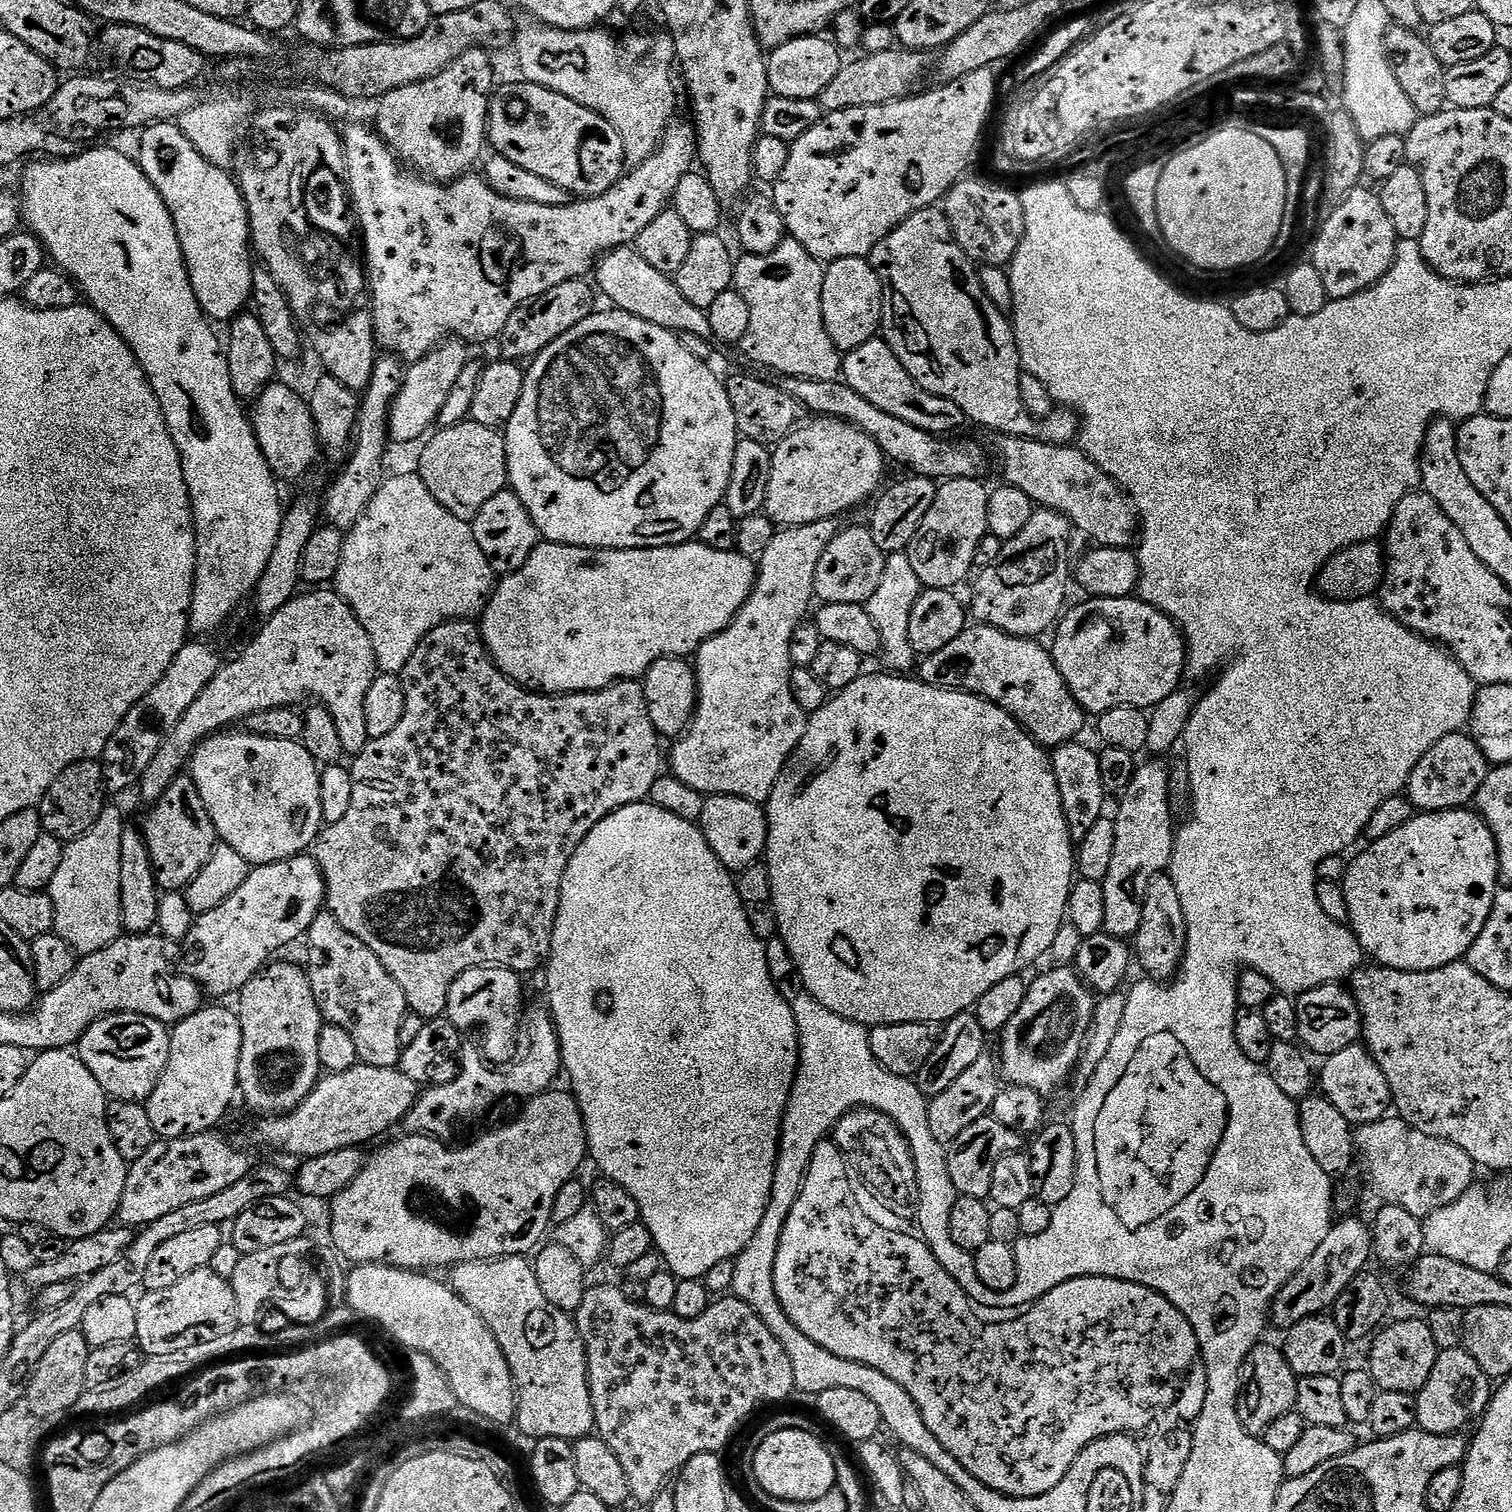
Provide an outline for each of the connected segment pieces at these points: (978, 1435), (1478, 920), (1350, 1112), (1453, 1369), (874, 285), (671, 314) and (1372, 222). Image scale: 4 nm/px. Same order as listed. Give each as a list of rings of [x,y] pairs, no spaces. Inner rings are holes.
[[[813,1163],[809,1167],[800,1197],[794,1202],[792,1213],[784,1224],[784,1232],[780,1235],[780,1247],[776,1250],[776,1261],[772,1274],[772,1285],[784,1315],[806,1338],[810,1338],[818,1346],[830,1350],[843,1360],[853,1360],[859,1364],[870,1366],[890,1378],[898,1386],[902,1386],[910,1394],[910,1398],[920,1407],[926,1426],[936,1435],[936,1440],[954,1459],[974,1478],[978,1478],[987,1488],[992,1488],[1004,1496],[1023,1498],[1046,1494],[1062,1482],[1066,1470],[1077,1458],[1078,1452],[1095,1440],[1103,1441],[1105,1434],[1112,1429],[1140,1428],[1144,1424],[1144,1400],[1178,1400],[1182,1410],[1190,1410],[1198,1416],[1206,1402],[1206,1370],[1204,1359],[1200,1354],[1198,1338],[1190,1326],[1187,1316],[1175,1308],[1165,1296],[1150,1290],[1141,1284],[1115,1280],[1110,1277],[1076,1277],[1062,1282],[1056,1289],[1050,1290],[1040,1300],[1035,1301],[1028,1315],[1018,1320],[1008,1320],[1005,1324],[983,1324],[975,1316],[974,1305],[963,1292],[958,1282],[939,1264],[938,1258],[928,1244],[919,1235],[907,1236],[904,1232],[880,1232],[880,1228],[860,1209],[856,1201],[857,1193],[839,1163],[828,1165]],[[880,1244],[880,1252],[888,1256],[888,1264],[856,1264],[861,1256],[868,1260],[872,1256],[872,1247]]]
[[[1453,810],[1451,812],[1426,812],[1413,815],[1398,830],[1386,834],[1386,838],[1373,840],[1368,849],[1348,868],[1348,873],[1342,879],[1344,897],[1348,907],[1347,923],[1356,935],[1356,940],[1365,953],[1373,956],[1377,965],[1403,972],[1429,972],[1435,968],[1444,968],[1448,964],[1463,961],[1467,957],[1470,946],[1482,934],[1486,922],[1490,918],[1490,910],[1494,906],[1496,889],[1498,887],[1498,865],[1496,862],[1496,840],[1484,817],[1472,810]]]
[[[1353,1046],[1338,1050],[1338,1054],[1323,1061],[1324,1069],[1318,1072],[1318,1084],[1322,1086],[1324,1099],[1329,1100],[1353,1126],[1373,1124],[1375,1120],[1385,1119],[1387,1108],[1390,1108],[1392,1091],[1388,1089],[1386,1074],[1378,1062],[1368,1053],[1367,1047]]]
[[[1448,1348],[1437,1355],[1434,1370],[1416,1398],[1416,1422],[1419,1431],[1454,1436],[1463,1433],[1464,1427],[1473,1420],[1479,1421],[1492,1401],[1493,1381],[1484,1373],[1482,1366],[1468,1353],[1467,1348]]]
[[[851,256],[850,258],[838,258],[837,260],[829,260],[823,265],[824,277],[819,277],[818,288],[820,284],[820,316],[818,312],[818,320],[824,329],[824,333],[828,335],[828,341],[834,345],[841,353],[847,354],[852,349],[862,346],[873,339],[878,332],[878,297],[881,295],[882,289],[880,286],[880,280],[876,277],[876,270],[872,267],[871,263],[863,256]]]
[[[625,246],[622,248],[614,248],[611,252],[605,252],[595,261],[594,272],[596,270],[596,284],[600,287],[600,292],[609,300],[613,309],[629,312],[638,318],[642,318],[646,322],[654,322],[654,326],[662,326],[667,328],[669,332],[692,336],[696,332],[696,328],[701,330],[707,329],[708,318],[703,307],[688,303],[688,300],[678,289],[675,283],[665,273],[654,270],[654,266],[647,264],[642,259],[640,253],[635,247]]]
[[[1368,186],[1353,189],[1334,214],[1319,225],[1320,233],[1312,248],[1310,263],[1318,270],[1318,278],[1322,278],[1329,300],[1341,300],[1365,292],[1388,273],[1396,260],[1396,231],[1390,218],[1386,218],[1379,195],[1370,189]]]

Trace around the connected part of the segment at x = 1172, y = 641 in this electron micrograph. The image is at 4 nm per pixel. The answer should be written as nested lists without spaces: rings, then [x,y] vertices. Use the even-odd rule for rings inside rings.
[[[1088,598],[1071,607],[1055,625],[1052,661],[1062,674],[1071,699],[1085,713],[1115,708],[1151,710],[1181,687],[1186,641],[1165,612],[1139,598]]]

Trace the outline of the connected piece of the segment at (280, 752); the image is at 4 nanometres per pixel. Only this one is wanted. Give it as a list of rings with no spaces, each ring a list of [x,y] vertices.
[[[224,730],[215,736],[209,736],[207,740],[201,740],[193,750],[190,757],[190,775],[206,810],[210,814],[212,824],[216,827],[217,837],[223,843],[229,844],[242,858],[248,861],[249,865],[259,866],[262,864],[273,864],[279,860],[289,860],[291,856],[298,856],[309,851],[310,845],[322,831],[322,817],[319,802],[320,773],[318,762],[311,756],[303,743],[295,740],[275,740],[265,736],[254,736],[247,730],[232,732],[236,730]]]

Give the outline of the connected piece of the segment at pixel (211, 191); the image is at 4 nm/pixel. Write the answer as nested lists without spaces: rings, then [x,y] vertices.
[[[149,123],[140,134],[138,163],[172,215],[174,230],[184,255],[184,265],[188,267],[190,286],[198,298],[200,309],[209,321],[231,321],[243,309],[240,307],[243,304],[245,307],[249,303],[252,277],[252,269],[250,270],[248,262],[248,254],[250,256],[248,212],[237,182],[225,169],[216,168],[202,154],[198,154],[196,147],[175,123]]]

